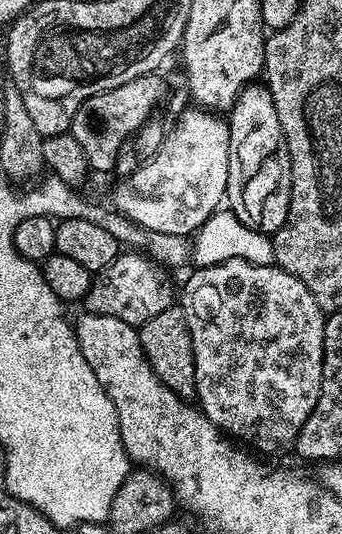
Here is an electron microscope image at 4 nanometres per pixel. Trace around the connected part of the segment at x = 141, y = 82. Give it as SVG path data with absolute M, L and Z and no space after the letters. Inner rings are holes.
M156 71L143 73L138 79L130 79L130 83L122 83L122 87L95 93L80 104L70 132L78 143L82 143L89 170L96 172L97 169L100 173L112 171L122 143L126 143L157 112L160 100L168 93L168 85L160 75Z

